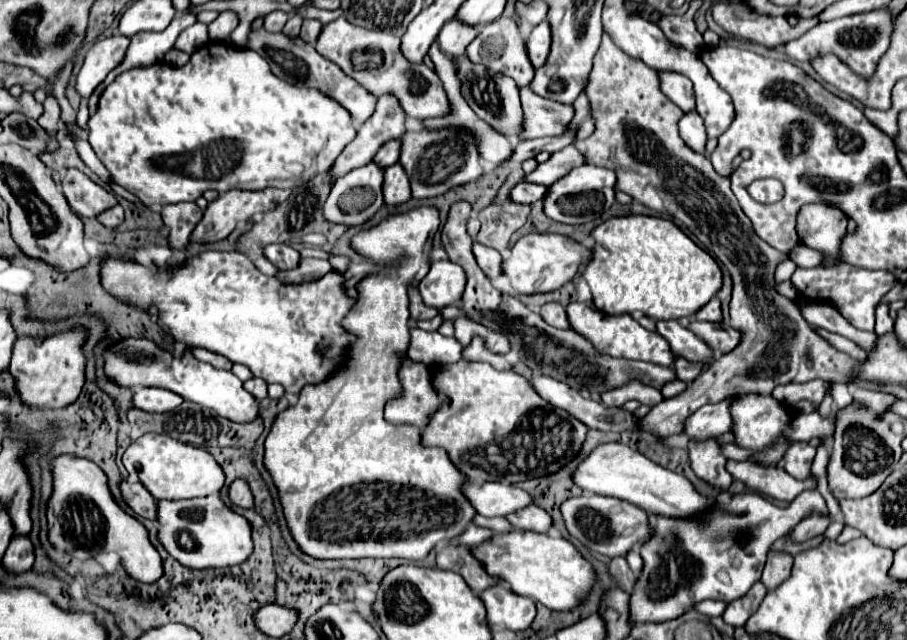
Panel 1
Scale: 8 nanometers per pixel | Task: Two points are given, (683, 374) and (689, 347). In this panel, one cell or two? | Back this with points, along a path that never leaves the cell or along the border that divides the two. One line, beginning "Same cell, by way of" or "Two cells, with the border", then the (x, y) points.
Two cells, with the border (676, 357), (683, 357), (691, 362), (706, 362), (707, 364)

